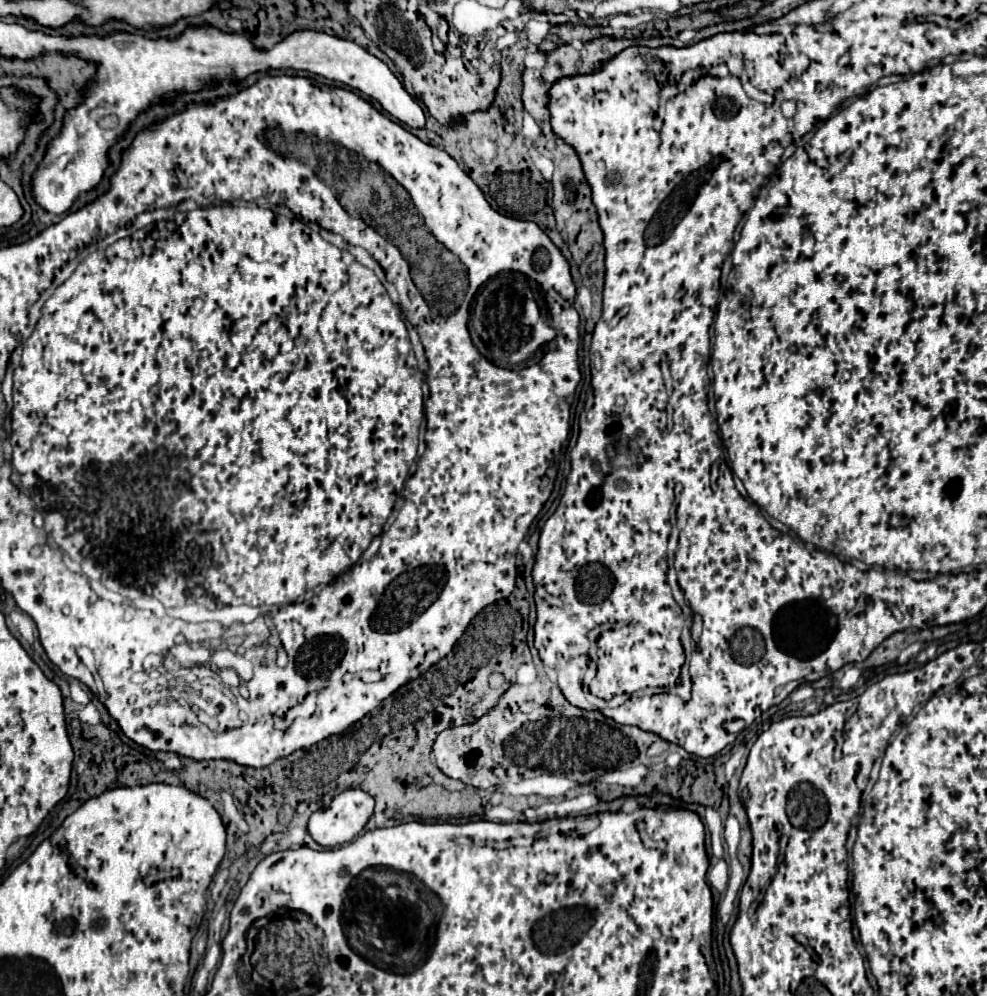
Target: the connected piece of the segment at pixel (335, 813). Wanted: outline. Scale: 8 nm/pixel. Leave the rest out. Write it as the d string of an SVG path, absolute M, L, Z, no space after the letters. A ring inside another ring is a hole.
M348 789L334 797L330 807L318 809L308 821L312 839L326 847L338 847L352 841L368 823L374 799L362 789Z

